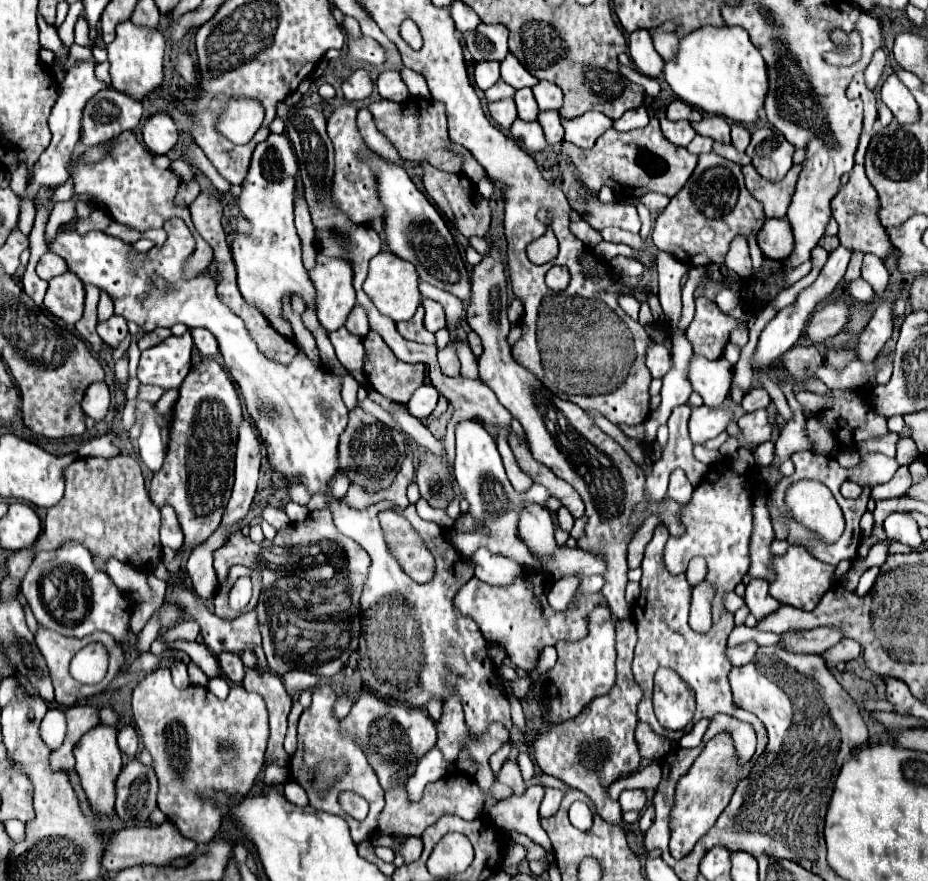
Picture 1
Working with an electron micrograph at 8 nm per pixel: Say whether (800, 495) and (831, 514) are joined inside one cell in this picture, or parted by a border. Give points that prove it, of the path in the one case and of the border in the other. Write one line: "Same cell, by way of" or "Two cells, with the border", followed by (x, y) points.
Same cell, by way of (815, 504)

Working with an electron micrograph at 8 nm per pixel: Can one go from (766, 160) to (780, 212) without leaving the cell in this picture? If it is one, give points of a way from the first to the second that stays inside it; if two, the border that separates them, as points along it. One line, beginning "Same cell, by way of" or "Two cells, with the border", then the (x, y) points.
Two cells, with the border (751, 163), (760, 176), (772, 182), (782, 181), (793, 165)

